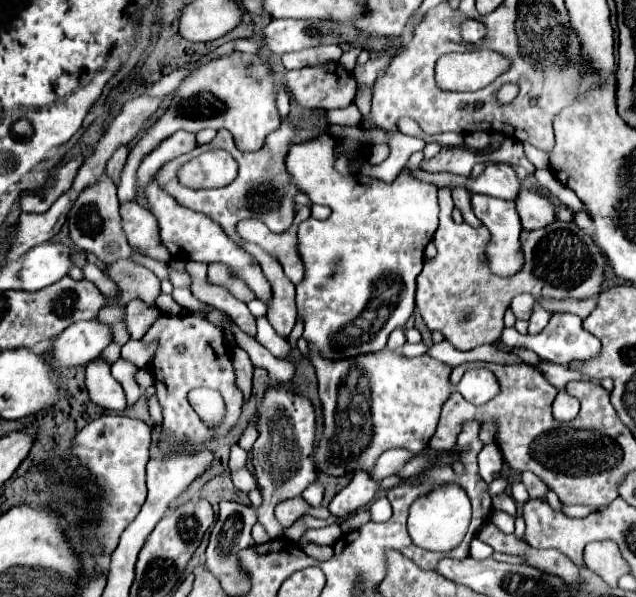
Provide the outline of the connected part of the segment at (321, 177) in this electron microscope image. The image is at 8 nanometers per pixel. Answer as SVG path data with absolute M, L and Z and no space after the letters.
M322 135L308 143L296 143L290 147L286 167L312 201L326 201L332 215L324 221L306 219L300 223L300 257L306 267L306 277L296 285L298 315L304 321L304 339L328 359L342 359L352 355L376 353L384 349L388 335L402 327L414 313L416 277L422 271L424 247L432 241L438 227L438 199L436 185L418 181L402 171L394 183L384 183L368 175L340 175L334 169L336 141Z

